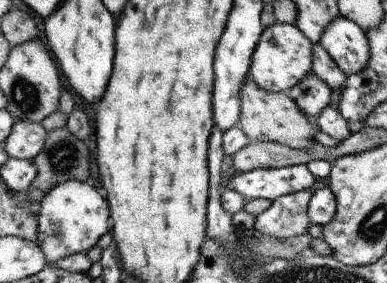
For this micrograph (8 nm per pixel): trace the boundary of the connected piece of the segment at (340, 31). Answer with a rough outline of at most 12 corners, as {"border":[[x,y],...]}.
{"border":[[345,16],[318,43],[347,77],[370,61],[365,30]]}

